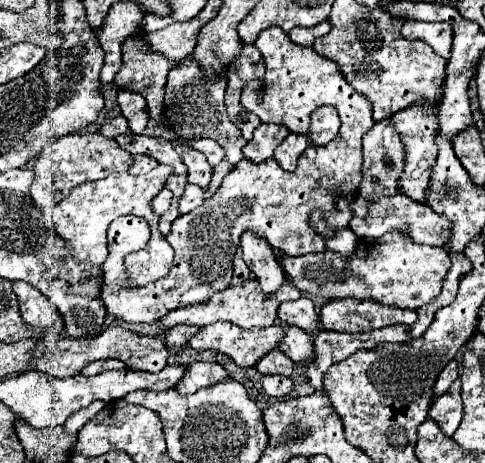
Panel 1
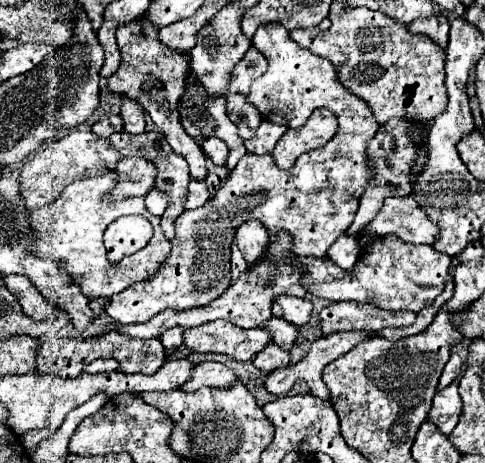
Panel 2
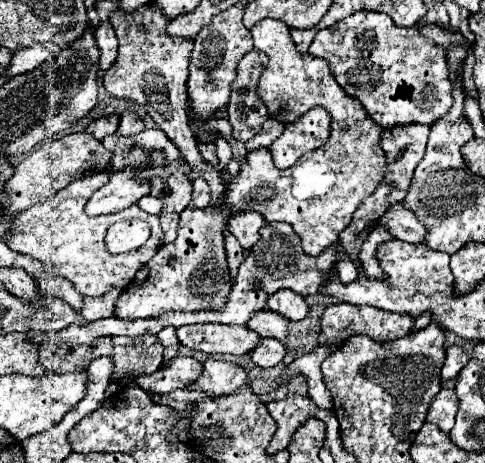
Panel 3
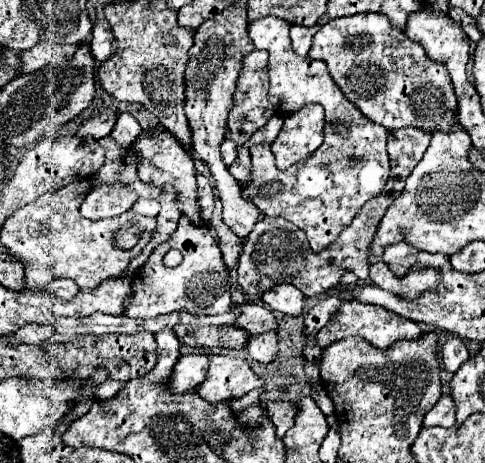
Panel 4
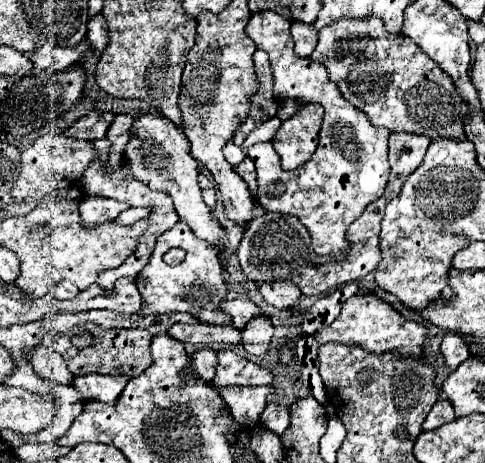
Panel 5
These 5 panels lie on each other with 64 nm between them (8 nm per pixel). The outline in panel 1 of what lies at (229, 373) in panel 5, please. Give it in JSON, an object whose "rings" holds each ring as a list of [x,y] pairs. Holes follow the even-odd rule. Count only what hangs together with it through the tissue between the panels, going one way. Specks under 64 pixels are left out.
{"rings":[[[194,362],[194,364],[188,364],[184,376],[180,378],[180,384],[176,384],[176,390],[180,394],[194,394],[196,390],[218,384],[224,378],[228,378],[228,374],[220,364]]]}

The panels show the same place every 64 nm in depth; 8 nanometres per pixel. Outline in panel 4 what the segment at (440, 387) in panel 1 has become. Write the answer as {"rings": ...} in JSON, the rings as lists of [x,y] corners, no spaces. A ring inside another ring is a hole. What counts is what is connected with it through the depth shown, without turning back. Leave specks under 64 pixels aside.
{"rings":[[[448,340],[442,348],[442,362],[444,362],[444,370],[446,372],[456,372],[466,360],[468,360],[468,350],[464,346],[462,340]]]}

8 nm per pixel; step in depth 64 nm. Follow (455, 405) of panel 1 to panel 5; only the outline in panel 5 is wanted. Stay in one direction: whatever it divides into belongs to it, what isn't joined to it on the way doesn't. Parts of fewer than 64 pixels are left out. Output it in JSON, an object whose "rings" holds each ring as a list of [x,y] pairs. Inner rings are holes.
{"rings":[[[438,400],[438,402],[432,406],[432,410],[428,412],[422,428],[424,428],[424,430],[434,430],[434,428],[438,428],[438,426],[444,426],[444,424],[452,422],[454,418],[456,418],[456,416],[454,416],[454,408],[452,408],[450,400]]]}

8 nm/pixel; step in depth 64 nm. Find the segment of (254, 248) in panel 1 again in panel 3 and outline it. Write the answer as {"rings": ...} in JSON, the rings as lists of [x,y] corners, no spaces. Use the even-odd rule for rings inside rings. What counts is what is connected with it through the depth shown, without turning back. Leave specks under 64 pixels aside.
{"rings":[[[242,212],[242,214],[234,214],[228,222],[228,230],[230,234],[236,236],[236,240],[240,242],[240,246],[244,248],[244,252],[250,252],[252,246],[256,244],[256,240],[260,238],[260,228],[264,228],[266,220],[256,214],[256,212]]]}

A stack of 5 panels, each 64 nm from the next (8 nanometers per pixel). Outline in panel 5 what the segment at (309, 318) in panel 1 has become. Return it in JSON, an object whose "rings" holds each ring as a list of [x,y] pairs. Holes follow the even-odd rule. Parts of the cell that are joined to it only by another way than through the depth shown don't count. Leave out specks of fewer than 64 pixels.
{"rings":[[[286,280],[286,282],[266,282],[266,284],[260,284],[258,290],[260,290],[266,304],[280,308],[280,310],[296,308],[298,300],[302,296],[300,288],[296,288],[296,284],[292,284],[290,280]]]}

